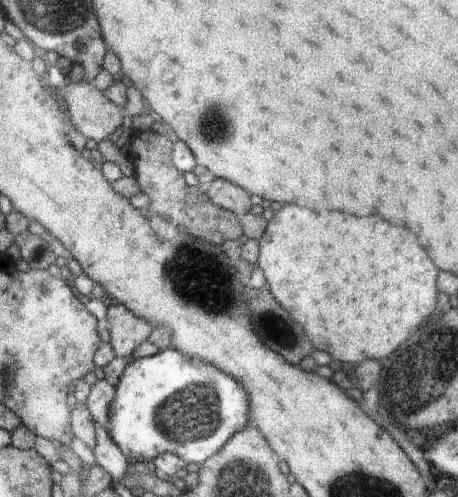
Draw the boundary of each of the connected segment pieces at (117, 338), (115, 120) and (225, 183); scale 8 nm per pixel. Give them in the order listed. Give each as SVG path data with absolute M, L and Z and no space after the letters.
M113 302L108 308L108 329L117 356L132 356L148 341L156 326L144 316L136 316L125 303Z
M90 81L73 82L60 92L79 132L98 143L112 138L124 124L124 109Z
M215 177L212 183L207 186L207 191L217 205L235 212L241 217L249 213L250 194L248 194L248 190L244 190L235 182Z

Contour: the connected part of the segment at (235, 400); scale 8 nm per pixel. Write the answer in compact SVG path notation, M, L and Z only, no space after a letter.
M170 347L153 357L135 358L126 367L117 388L118 394L110 417L111 434L132 463L154 461L160 455L170 453L186 460L190 468L200 468L248 424L248 394L240 382L208 360L204 362L200 356L190 356L178 348Z

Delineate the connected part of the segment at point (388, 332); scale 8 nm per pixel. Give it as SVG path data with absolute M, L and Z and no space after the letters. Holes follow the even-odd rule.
M294 204L282 206L278 212L274 212L274 218L267 221L267 227L259 240L257 263L264 272L266 287L272 296L294 322L304 326L308 338L314 342L314 348L328 352L333 360L343 363L370 366L374 360L388 358L406 338L416 332L418 324L422 326L439 314L436 308L440 308L440 268L418 246L416 234L412 230L396 226L378 216L360 218L342 212L314 214ZM330 242L336 242L336 250L332 250Z

